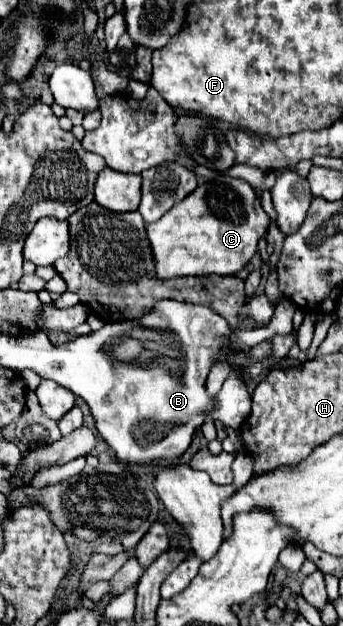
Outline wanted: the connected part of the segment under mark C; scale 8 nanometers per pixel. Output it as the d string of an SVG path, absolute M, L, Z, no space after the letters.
M218 176L214 180L202 182L184 202L178 202L168 210L160 220L146 224L146 234L152 246L152 258L156 262L158 278L176 278L176 276L232 276L242 270L256 252L258 240L266 234L268 214L260 206L260 198L246 180Z

